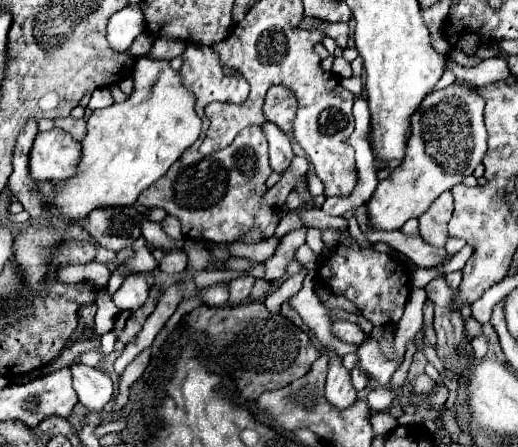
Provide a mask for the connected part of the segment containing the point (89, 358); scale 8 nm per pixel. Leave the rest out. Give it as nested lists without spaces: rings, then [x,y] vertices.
[[[89,351],[80,354],[72,365],[86,364],[86,366],[100,366],[100,362],[102,362],[102,354],[99,351]]]

